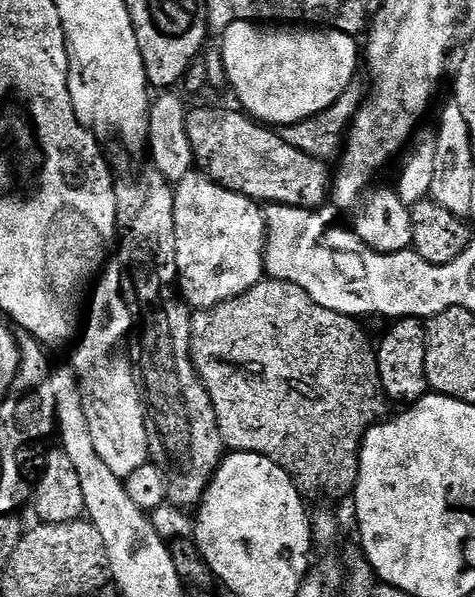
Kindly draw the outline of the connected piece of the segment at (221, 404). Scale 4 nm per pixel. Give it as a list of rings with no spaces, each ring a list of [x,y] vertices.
[[[265,279],[259,281],[254,287],[250,287],[250,291],[246,291],[242,295],[238,295],[234,299],[229,301],[223,301],[218,303],[212,309],[206,309],[203,311],[196,311],[192,313],[192,338],[190,339],[190,347],[192,348],[192,365],[196,369],[196,375],[200,378],[200,381],[204,384],[204,387],[210,399],[212,400],[212,406],[216,412],[216,418],[218,419],[218,427],[220,428],[220,434],[224,440],[225,446],[229,450],[238,453],[253,453],[254,455],[262,455],[263,457],[269,457],[274,463],[278,463],[278,467],[282,467],[282,471],[286,471],[286,475],[290,475],[290,479],[296,485],[296,490],[300,492],[305,498],[311,499],[311,497],[348,497],[353,496],[356,480],[358,479],[358,471],[360,470],[360,448],[364,442],[364,436],[368,434],[369,429],[373,425],[377,424],[381,420],[382,414],[380,414],[380,401],[382,397],[382,390],[380,387],[379,377],[379,363],[377,361],[377,350],[368,346],[368,337],[364,334],[364,329],[359,320],[355,317],[347,317],[342,315],[338,311],[330,311],[326,307],[322,307],[318,303],[314,303],[314,299],[310,299],[310,295],[306,295],[306,291],[302,287],[294,287],[294,283],[286,283],[282,281],[274,281],[271,279]]]

